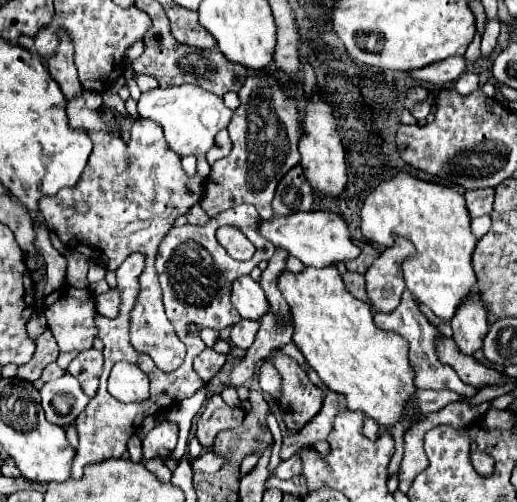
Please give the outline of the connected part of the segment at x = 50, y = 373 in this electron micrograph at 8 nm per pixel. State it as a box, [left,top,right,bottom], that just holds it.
[40,363,66,383]

